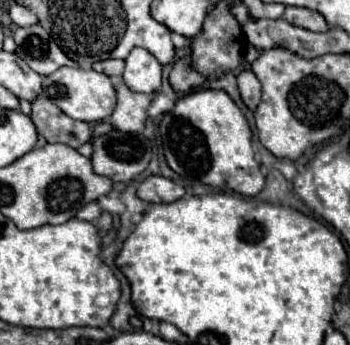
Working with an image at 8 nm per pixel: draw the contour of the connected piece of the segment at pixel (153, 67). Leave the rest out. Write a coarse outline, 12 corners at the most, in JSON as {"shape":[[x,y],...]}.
{"shape":[[134,48],[122,74],[132,92],[152,94],[162,84],[162,64]]}

